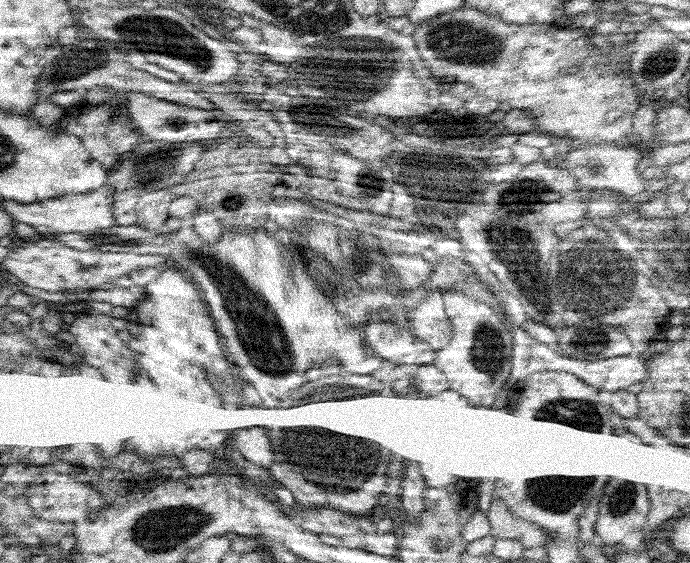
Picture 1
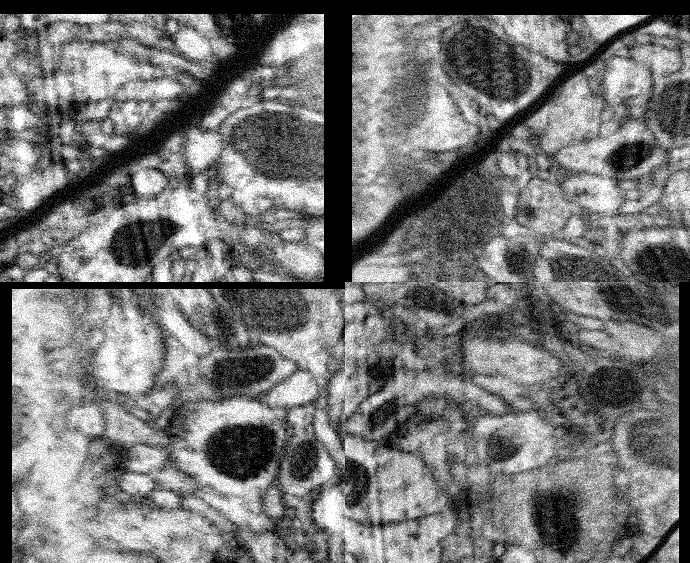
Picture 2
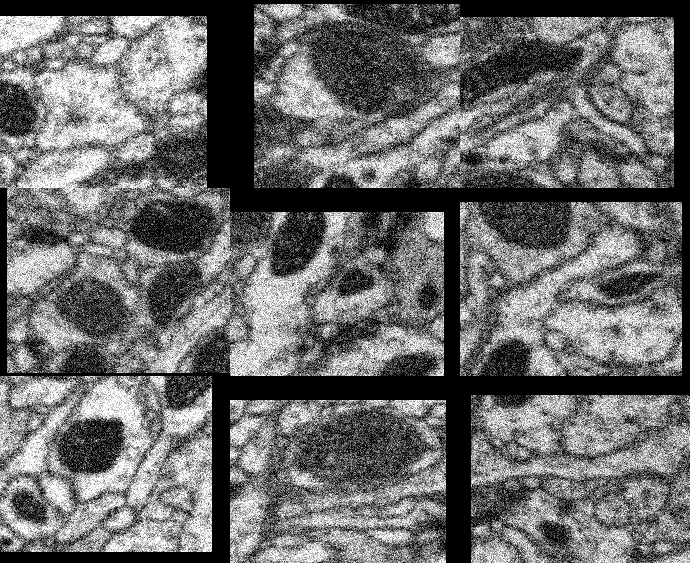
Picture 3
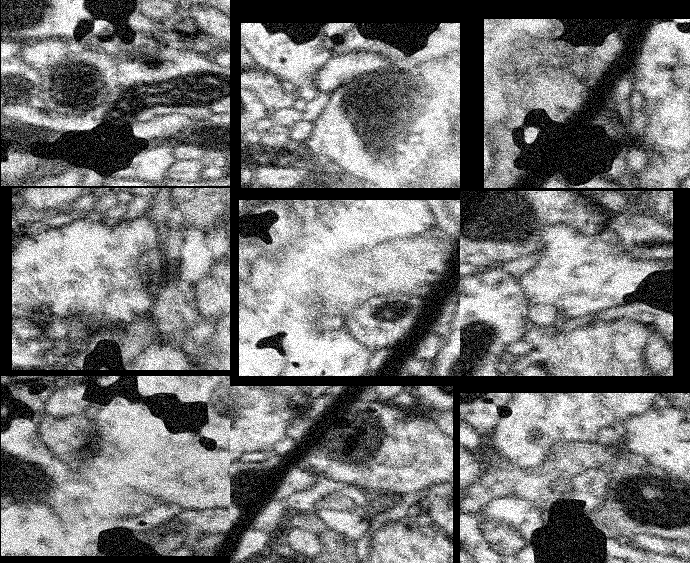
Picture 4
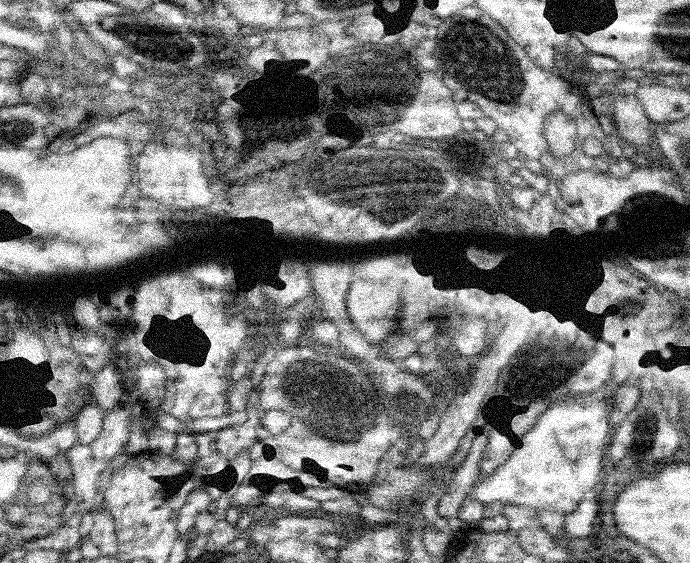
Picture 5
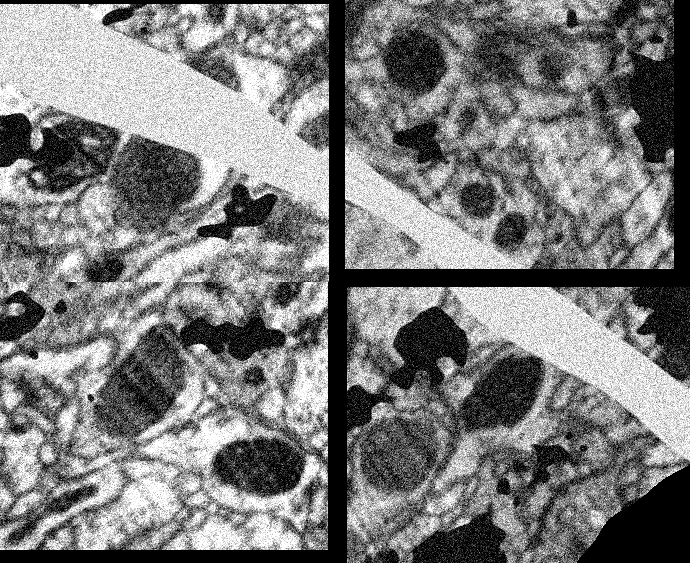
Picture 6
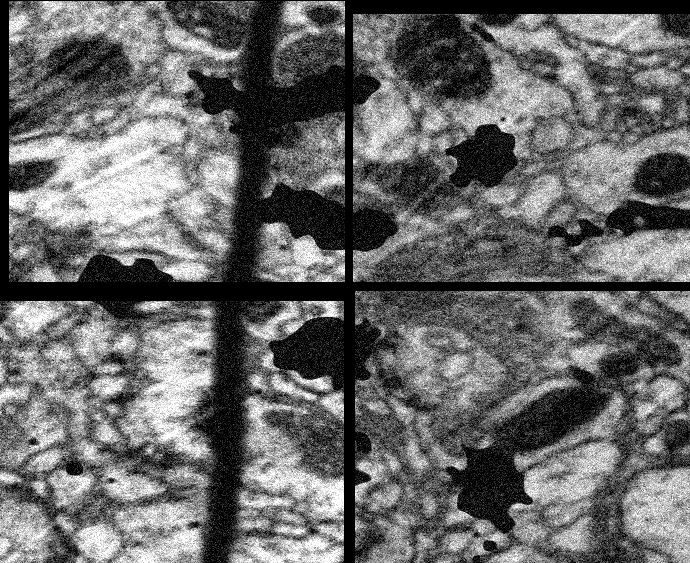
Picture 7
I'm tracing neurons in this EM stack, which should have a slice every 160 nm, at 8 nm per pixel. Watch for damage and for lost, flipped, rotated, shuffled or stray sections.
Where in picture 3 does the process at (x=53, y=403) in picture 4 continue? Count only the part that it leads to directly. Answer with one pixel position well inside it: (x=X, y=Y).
(x=44, y=391)

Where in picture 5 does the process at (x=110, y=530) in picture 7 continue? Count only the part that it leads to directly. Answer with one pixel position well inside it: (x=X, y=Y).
(x=103, y=533)

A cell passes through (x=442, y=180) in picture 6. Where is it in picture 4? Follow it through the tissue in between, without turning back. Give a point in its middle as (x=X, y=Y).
(x=225, y=290)

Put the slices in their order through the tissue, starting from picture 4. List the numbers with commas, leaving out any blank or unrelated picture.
4, 6, 3, 1, 2, 5, 7

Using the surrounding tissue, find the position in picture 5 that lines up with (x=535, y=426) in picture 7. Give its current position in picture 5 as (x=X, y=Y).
(x=529, y=386)

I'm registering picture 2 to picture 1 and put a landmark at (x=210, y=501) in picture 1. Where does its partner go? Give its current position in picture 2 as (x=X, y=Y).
(x=164, y=213)

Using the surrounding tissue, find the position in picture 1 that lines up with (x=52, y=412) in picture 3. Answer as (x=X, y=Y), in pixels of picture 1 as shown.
(x=608, y=393)

